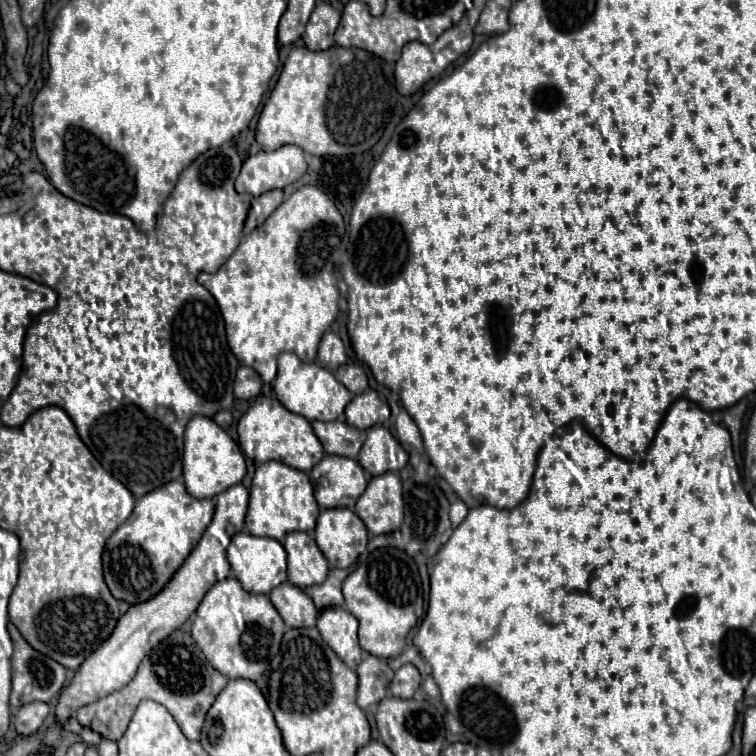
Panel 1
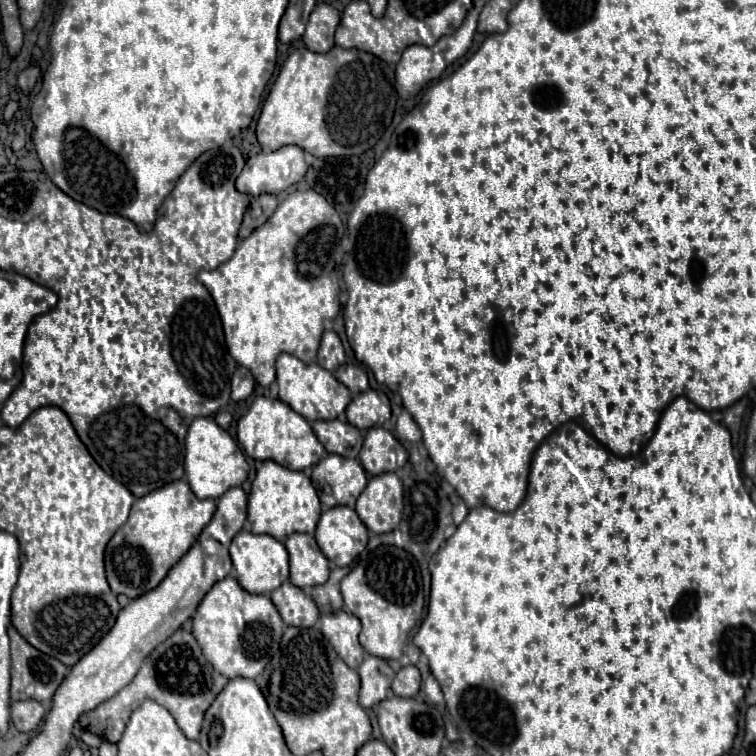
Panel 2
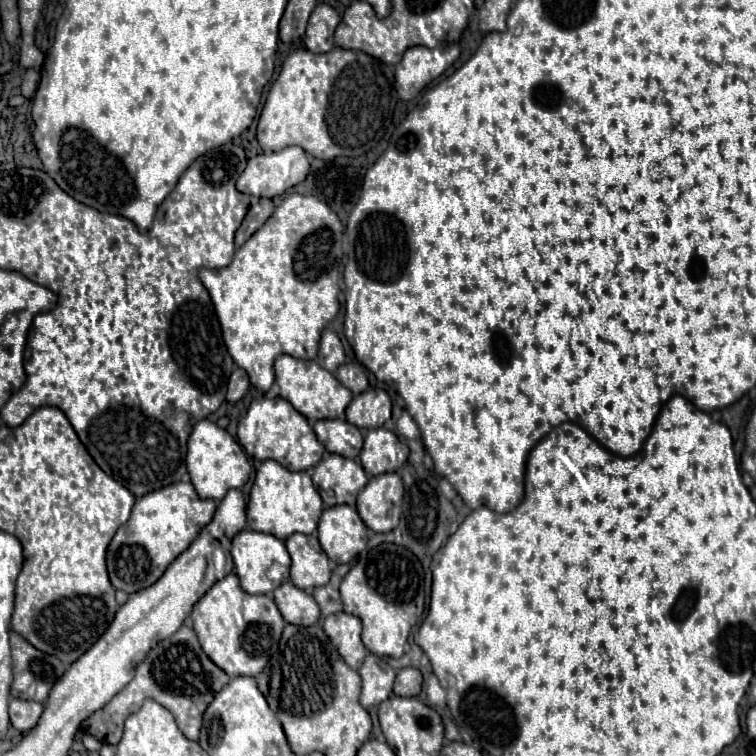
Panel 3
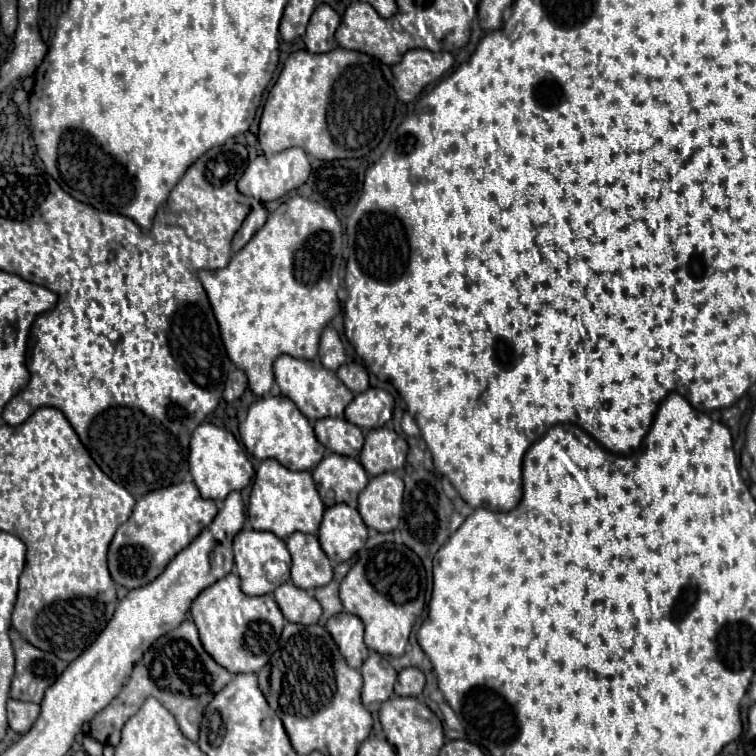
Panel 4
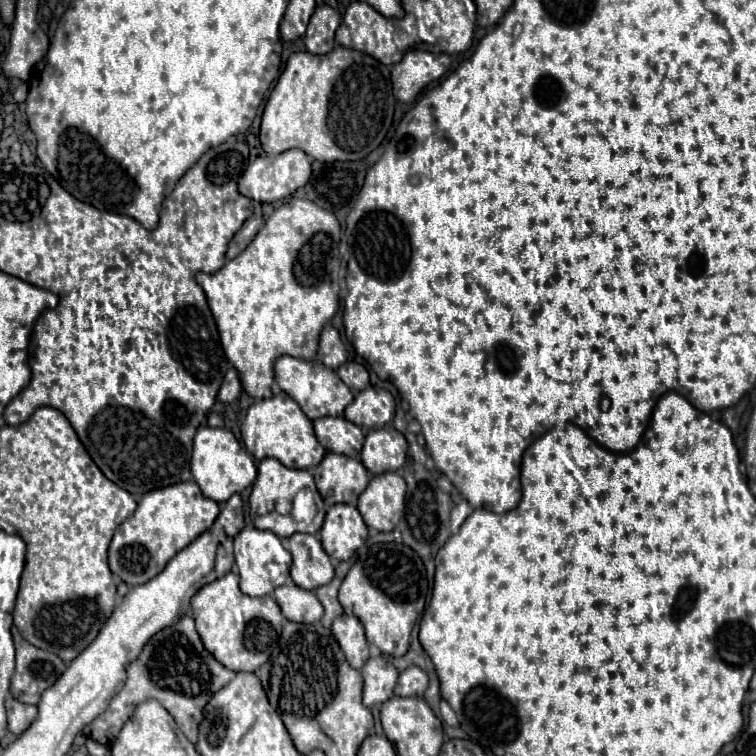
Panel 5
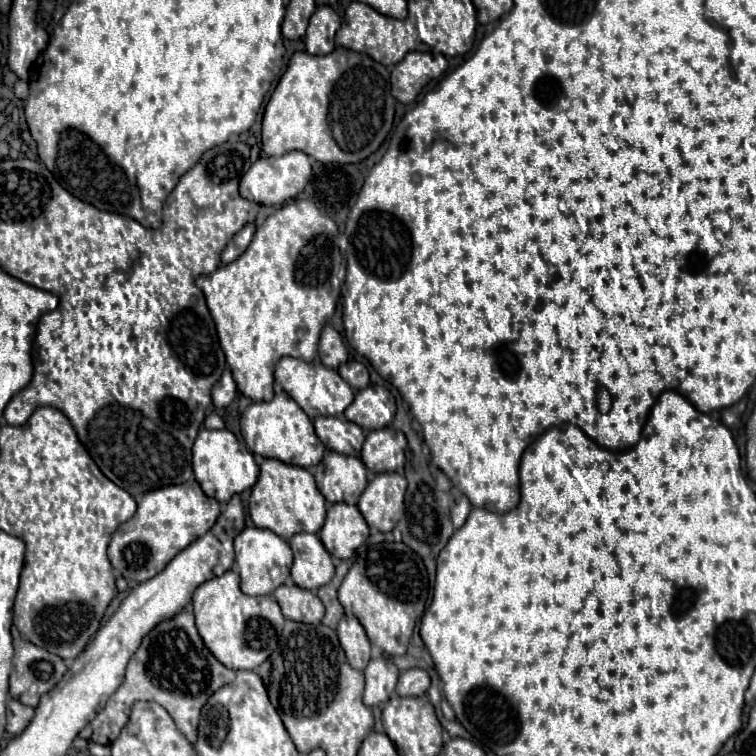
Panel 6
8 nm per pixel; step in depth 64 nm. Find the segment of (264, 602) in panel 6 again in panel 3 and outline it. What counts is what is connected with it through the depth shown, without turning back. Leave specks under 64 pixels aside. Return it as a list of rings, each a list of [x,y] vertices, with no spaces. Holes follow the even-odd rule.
[[[228,574],[218,580],[192,608],[194,630],[198,634],[200,646],[208,658],[224,668],[228,676],[256,676],[264,670],[270,656],[278,648],[278,640],[284,628],[284,618],[276,610],[276,602],[268,594],[250,596],[240,588],[238,576]]]

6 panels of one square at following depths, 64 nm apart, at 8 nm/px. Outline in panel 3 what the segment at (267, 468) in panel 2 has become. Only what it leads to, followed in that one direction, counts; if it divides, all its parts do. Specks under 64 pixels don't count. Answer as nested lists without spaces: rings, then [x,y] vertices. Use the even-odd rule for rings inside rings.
[[[264,460],[256,470],[256,478],[248,498],[248,526],[256,532],[274,534],[286,540],[290,534],[314,534],[322,516],[322,500],[308,472],[290,472],[276,460]]]

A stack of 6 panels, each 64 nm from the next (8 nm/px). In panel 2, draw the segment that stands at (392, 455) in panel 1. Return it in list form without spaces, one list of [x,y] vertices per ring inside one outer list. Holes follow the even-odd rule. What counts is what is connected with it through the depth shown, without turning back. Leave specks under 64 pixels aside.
[[[370,428],[360,450],[360,462],[372,476],[394,472],[408,460],[406,448],[384,428]]]

